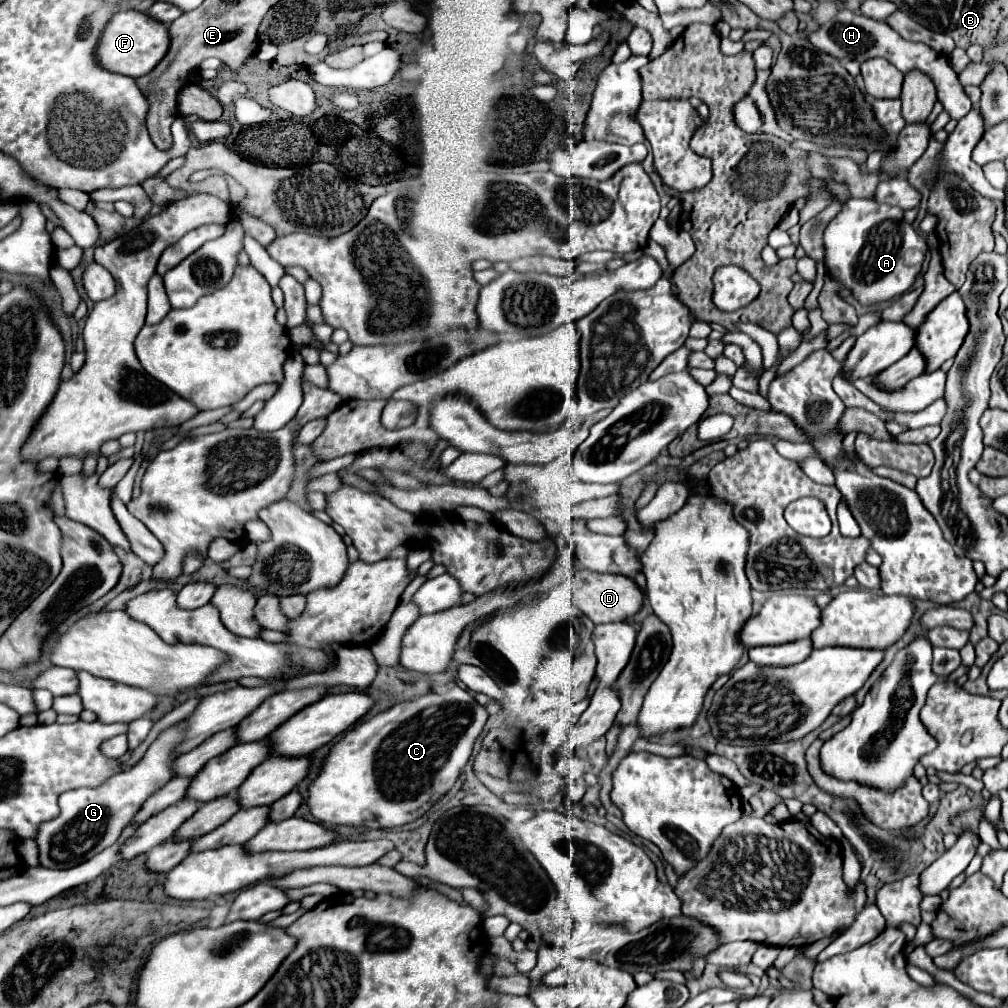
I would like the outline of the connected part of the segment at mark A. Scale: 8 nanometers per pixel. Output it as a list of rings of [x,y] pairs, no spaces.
[[[850,198],[838,216],[824,230],[824,258],[826,272],[830,278],[838,280],[842,288],[850,290],[854,300],[862,306],[876,306],[888,302],[904,292],[908,292],[922,270],[922,262],[926,256],[926,242],[912,228],[912,224],[904,222],[904,210],[888,204],[880,204],[872,198]]]

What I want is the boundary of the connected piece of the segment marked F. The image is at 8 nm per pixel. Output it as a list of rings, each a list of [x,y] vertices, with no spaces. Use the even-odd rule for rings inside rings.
[[[122,10],[112,16],[108,22],[100,44],[98,44],[98,60],[104,68],[126,74],[132,78],[140,78],[148,74],[168,52],[170,46],[170,36],[168,36],[168,26],[160,24],[158,20],[152,20],[148,14],[138,12],[138,10]]]

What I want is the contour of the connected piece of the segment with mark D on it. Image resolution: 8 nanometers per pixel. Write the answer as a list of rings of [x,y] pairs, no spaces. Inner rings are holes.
[[[578,570],[570,580],[570,588],[572,588],[574,606],[582,610],[584,616],[588,616],[594,624],[616,622],[616,620],[624,620],[626,616],[634,616],[642,608],[642,600],[644,600],[644,594],[636,586],[636,582],[620,574],[596,574],[590,570]]]

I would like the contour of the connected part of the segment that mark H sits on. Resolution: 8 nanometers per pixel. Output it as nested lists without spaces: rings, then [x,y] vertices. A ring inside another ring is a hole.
[[[838,10],[838,14],[822,24],[818,30],[810,32],[806,36],[806,40],[810,44],[814,44],[818,50],[830,54],[830,56],[836,56],[840,60],[858,60],[858,62],[864,62],[864,60],[870,60],[870,58],[876,58],[876,56],[882,56],[886,58],[888,62],[892,62],[900,72],[910,72],[914,68],[926,72],[934,84],[936,84],[936,90],[938,90],[938,100],[944,104],[944,110],[950,112],[950,116],[954,120],[960,120],[964,118],[970,108],[972,108],[972,102],[970,98],[966,96],[962,84],[958,82],[958,74],[950,68],[948,64],[948,58],[944,54],[938,54],[934,52],[930,46],[926,44],[920,44],[920,42],[908,42],[904,40],[896,30],[892,30],[886,22],[880,22],[880,20],[872,20],[872,18],[866,18],[862,14],[854,14],[852,10]]]

